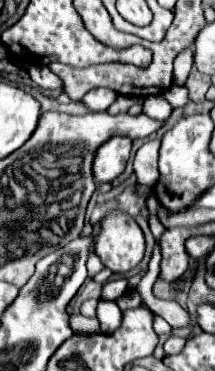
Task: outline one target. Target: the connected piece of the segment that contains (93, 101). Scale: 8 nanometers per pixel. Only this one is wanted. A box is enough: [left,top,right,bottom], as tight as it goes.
[81,88,117,112]

